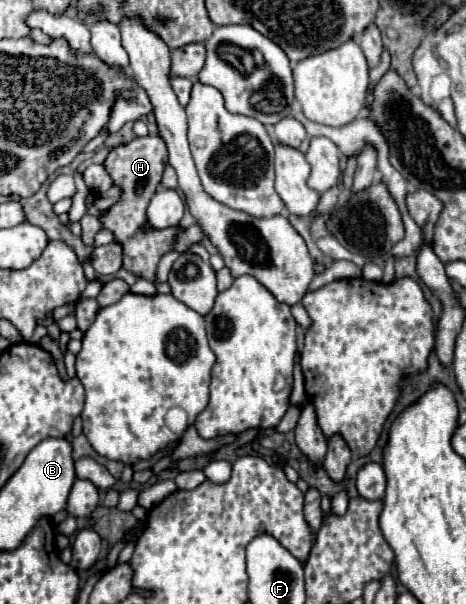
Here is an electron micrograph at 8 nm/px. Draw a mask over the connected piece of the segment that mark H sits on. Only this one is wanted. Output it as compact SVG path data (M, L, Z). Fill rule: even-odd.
M159 135L135 137L133 141L111 149L103 161L103 167L113 179L113 185L121 189L121 197L113 207L103 211L99 221L103 229L111 231L117 243L123 247L123 269L147 281L155 281L157 265L161 257L175 249L177 235L181 233L179 225L167 227L167 229L155 229L155 227L149 227L149 221L147 221L147 205L161 185L161 175L165 165L167 165L167 147Z

